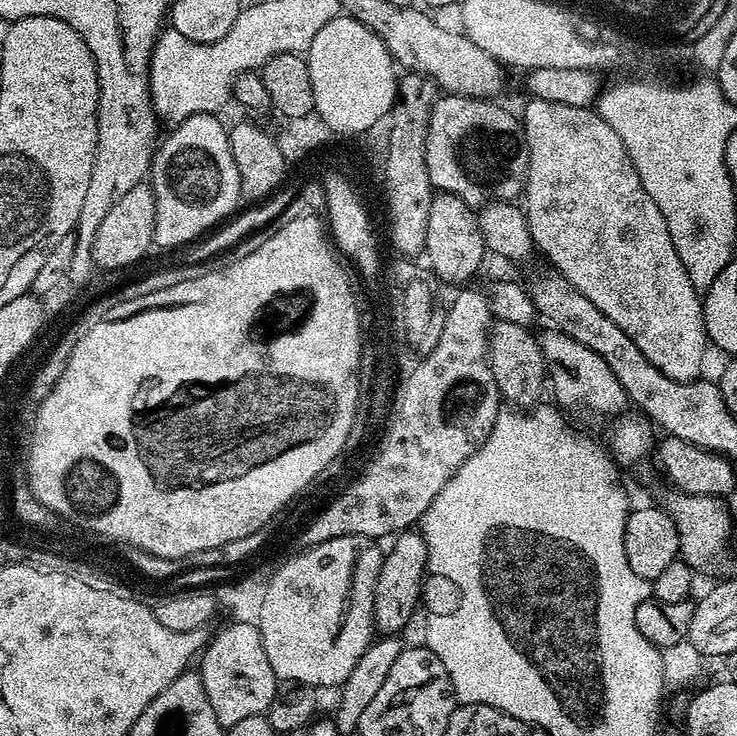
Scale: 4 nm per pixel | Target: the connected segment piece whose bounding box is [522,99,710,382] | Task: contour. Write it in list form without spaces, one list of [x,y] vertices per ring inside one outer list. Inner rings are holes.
[[[529,99],[528,105],[524,108],[522,115],[522,127],[526,146],[528,147],[528,181],[524,184],[522,200],[526,205],[527,224],[532,243],[537,249],[544,251],[544,256],[549,260],[551,267],[560,275],[565,276],[602,314],[610,318],[610,322],[615,322],[630,334],[634,346],[646,354],[648,361],[666,378],[674,378],[678,382],[690,382],[691,380],[701,379],[704,368],[704,347],[709,347],[708,332],[704,329],[704,306],[701,293],[696,291],[694,282],[690,282],[690,274],[686,274],[686,266],[682,266],[682,258],[678,258],[678,250],[670,238],[670,230],[666,226],[666,218],[662,218],[662,210],[654,206],[654,198],[646,194],[642,186],[642,178],[638,178],[638,170],[634,170],[634,162],[630,154],[626,154],[626,146],[618,134],[614,134],[612,127],[601,118],[599,111],[592,108],[579,108],[578,106],[562,106],[562,102],[546,102],[545,100]]]

